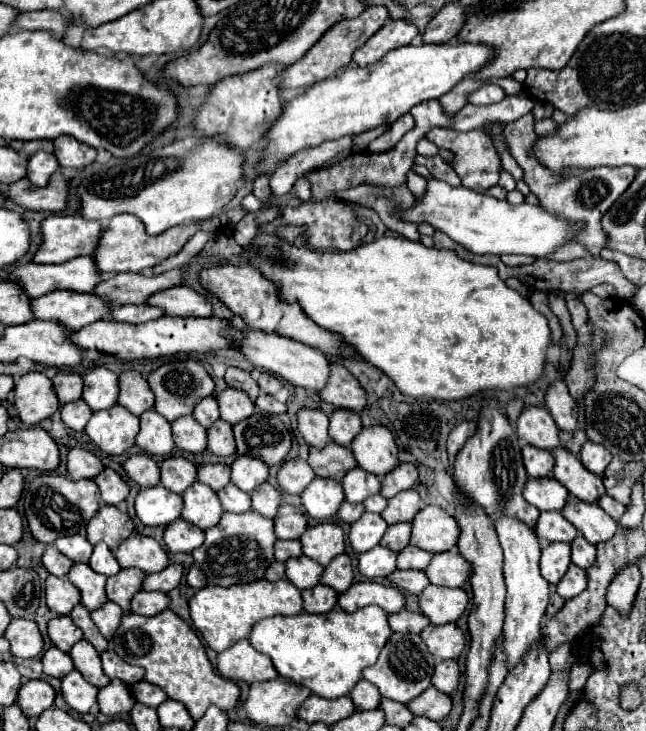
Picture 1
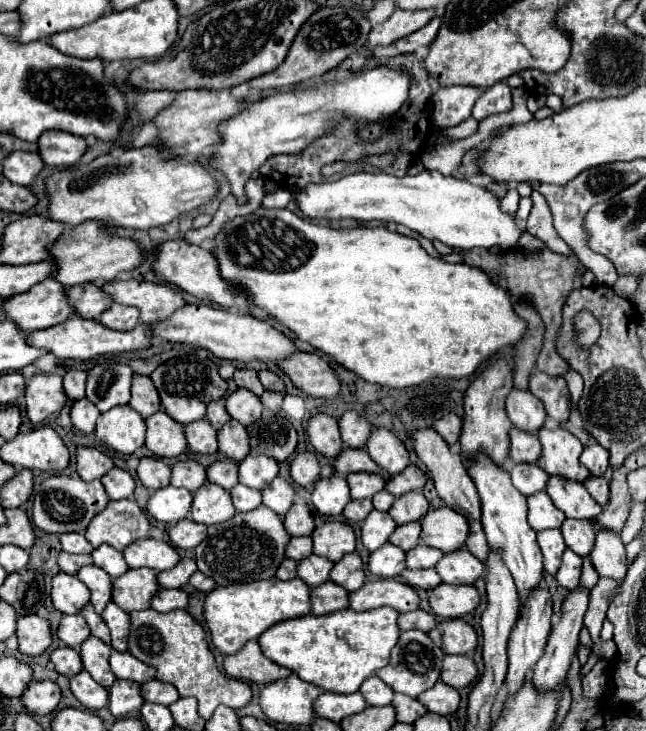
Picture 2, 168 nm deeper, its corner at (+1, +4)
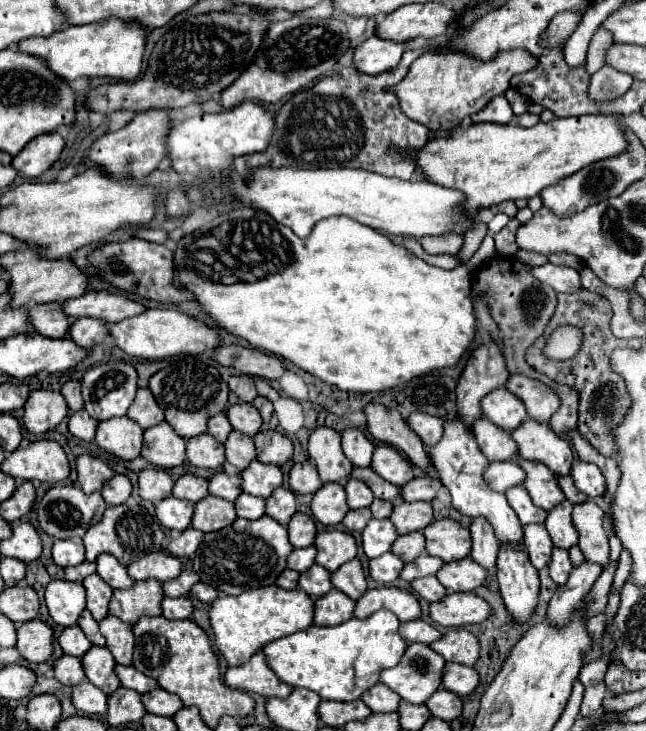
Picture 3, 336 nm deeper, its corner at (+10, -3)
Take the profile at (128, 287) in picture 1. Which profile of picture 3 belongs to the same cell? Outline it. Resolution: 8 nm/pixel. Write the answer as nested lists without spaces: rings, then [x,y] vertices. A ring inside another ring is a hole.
[[[34,304],[28,308],[32,330],[46,338],[64,338],[70,328],[70,318],[62,314],[60,304]]]

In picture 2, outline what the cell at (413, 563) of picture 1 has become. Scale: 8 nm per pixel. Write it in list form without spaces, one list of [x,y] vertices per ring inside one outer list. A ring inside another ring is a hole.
[[[419,543],[415,549],[407,551],[407,569],[427,569],[427,567],[435,567],[435,563],[443,557],[443,553],[439,549],[427,547],[423,543]]]

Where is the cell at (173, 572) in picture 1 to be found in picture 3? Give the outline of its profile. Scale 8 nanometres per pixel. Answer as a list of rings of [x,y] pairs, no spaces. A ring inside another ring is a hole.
[[[186,568],[178,578],[170,580],[170,582],[164,582],[162,588],[164,588],[164,594],[166,596],[188,596],[190,594],[190,588],[194,584],[200,582],[200,576],[192,570],[192,568]]]

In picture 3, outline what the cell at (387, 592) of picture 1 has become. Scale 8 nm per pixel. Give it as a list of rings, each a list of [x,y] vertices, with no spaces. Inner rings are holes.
[[[376,588],[376,590],[368,590],[358,602],[356,602],[356,610],[354,616],[364,620],[370,614],[378,612],[378,610],[390,610],[398,616],[400,622],[410,622],[410,620],[418,620],[422,614],[420,602],[414,594],[410,594],[408,590],[400,590],[400,588]]]

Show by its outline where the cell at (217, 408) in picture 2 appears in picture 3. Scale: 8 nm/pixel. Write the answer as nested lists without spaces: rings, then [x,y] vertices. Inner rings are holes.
[[[220,412],[220,414],[216,414],[216,416],[210,418],[210,422],[208,422],[208,434],[212,434],[218,442],[224,442],[230,432],[232,432],[232,424],[226,418],[224,412]]]

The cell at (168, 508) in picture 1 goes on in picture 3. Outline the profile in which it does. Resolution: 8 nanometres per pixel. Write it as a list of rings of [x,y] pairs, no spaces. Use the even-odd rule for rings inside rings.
[[[174,496],[156,504],[156,516],[160,524],[168,530],[186,530],[192,524],[194,504],[186,500],[178,500]]]

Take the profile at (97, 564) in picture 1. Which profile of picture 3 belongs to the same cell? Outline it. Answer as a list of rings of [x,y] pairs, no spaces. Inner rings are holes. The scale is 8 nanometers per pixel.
[[[102,554],[102,556],[98,556],[96,564],[98,564],[98,574],[112,588],[130,588],[134,584],[134,580],[126,572],[126,566],[118,564],[118,560],[114,556]]]

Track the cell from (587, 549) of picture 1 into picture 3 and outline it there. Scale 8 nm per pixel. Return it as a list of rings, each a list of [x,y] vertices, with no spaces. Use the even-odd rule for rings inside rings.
[[[564,500],[558,506],[554,506],[554,510],[548,510],[548,516],[544,522],[554,546],[564,550],[568,550],[578,542],[578,532],[572,524],[570,514],[572,514],[572,502]]]

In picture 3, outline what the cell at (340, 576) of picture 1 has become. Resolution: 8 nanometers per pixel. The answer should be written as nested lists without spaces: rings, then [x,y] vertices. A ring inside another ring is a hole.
[[[358,558],[346,562],[340,570],[336,570],[332,574],[332,584],[342,590],[344,594],[348,594],[352,600],[358,600],[364,596],[364,592],[368,590],[366,586],[366,578],[364,578],[364,570]]]

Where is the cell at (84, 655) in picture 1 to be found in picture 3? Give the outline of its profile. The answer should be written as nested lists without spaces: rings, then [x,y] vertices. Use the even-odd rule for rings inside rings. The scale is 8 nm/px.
[[[92,646],[82,658],[82,666],[84,666],[86,678],[94,686],[98,686],[104,694],[112,694],[120,688],[120,680],[114,672],[116,660],[106,646]]]

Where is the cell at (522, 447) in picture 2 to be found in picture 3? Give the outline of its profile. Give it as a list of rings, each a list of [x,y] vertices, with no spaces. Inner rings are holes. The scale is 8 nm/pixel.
[[[484,416],[478,418],[476,424],[472,424],[472,432],[476,436],[482,454],[488,460],[512,460],[518,454],[512,436]]]

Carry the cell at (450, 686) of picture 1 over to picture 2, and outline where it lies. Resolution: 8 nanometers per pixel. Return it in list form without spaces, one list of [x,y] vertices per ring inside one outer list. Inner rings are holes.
[[[445,655],[443,673],[441,673],[443,683],[459,689],[459,687],[471,685],[475,677],[477,677],[477,665],[473,663],[471,657],[467,657],[467,655]]]

